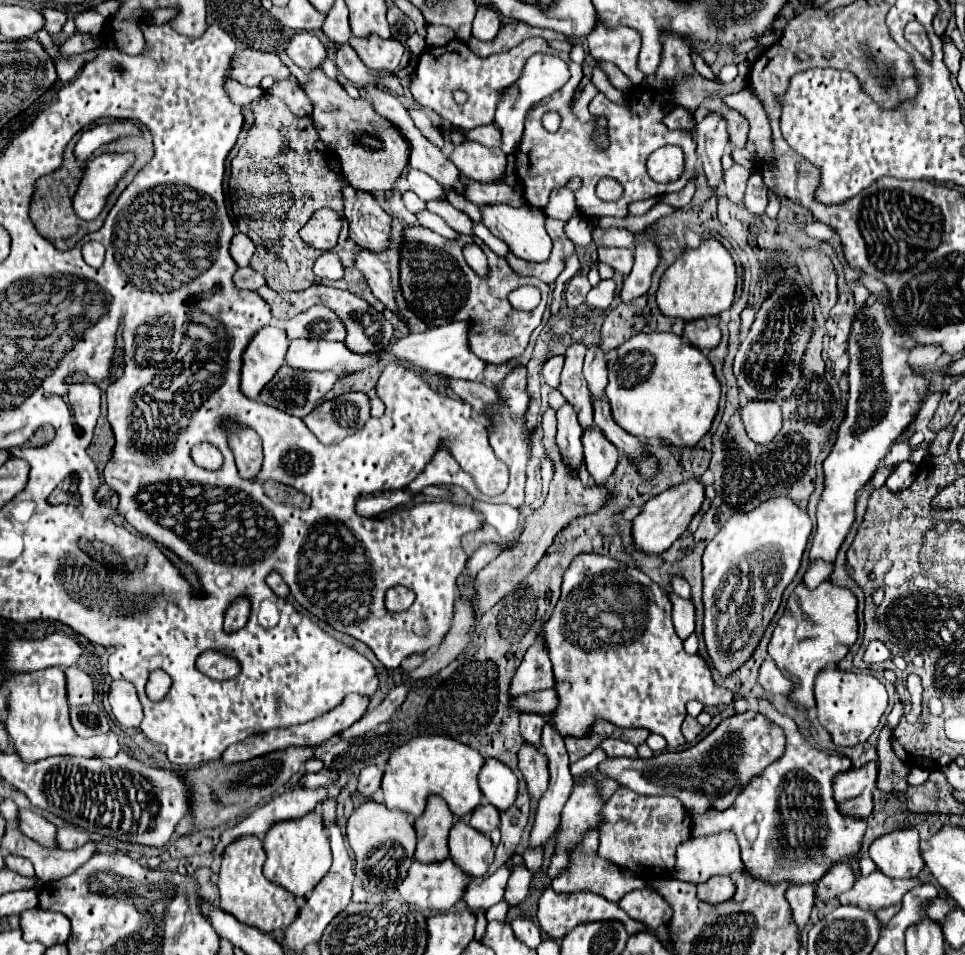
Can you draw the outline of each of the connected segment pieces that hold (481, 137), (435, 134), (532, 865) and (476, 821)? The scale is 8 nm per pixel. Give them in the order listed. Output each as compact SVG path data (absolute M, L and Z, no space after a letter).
M483 124L483 126L477 126L473 130L467 130L463 132L467 136L467 140L477 140L479 144L487 146L487 148L499 148L501 144L501 130L497 128L497 124Z
M409 108L409 116L413 118L413 122L417 124L417 128L433 142L433 144L437 144L439 148L443 148L443 136L439 134L439 130L433 126L433 122L429 120L429 116L423 112L423 110L419 110L419 108Z
M527 848L523 854L526 866L534 875L540 870L543 862L544 848Z
M483 804L481 808L477 808L477 812L473 812L473 816L469 816L469 826L481 834L489 834L491 830L499 828L497 808L493 808L491 804Z

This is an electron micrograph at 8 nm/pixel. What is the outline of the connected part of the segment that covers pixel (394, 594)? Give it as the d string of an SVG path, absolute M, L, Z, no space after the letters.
M393 586L387 590L385 606L389 612L403 612L413 604L413 600L415 600L413 590L409 590L405 586Z

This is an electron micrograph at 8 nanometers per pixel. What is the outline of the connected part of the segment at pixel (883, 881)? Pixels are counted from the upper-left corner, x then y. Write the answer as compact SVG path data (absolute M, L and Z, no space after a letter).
M875 870L869 876L859 876L851 890L843 892L837 900L839 904L851 904L861 910L879 910L885 906L895 906L901 902L903 894L923 884L921 878L911 880L893 880L881 870Z

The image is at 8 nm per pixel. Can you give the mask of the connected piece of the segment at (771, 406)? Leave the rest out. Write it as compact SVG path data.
M745 402L745 406L741 408L741 418L745 424L745 432L759 446L771 444L779 434L783 422L781 408L777 402L765 402L765 404Z

